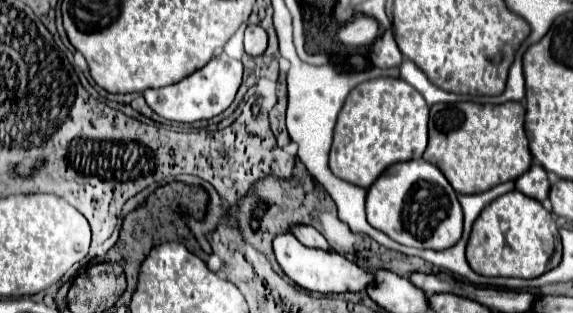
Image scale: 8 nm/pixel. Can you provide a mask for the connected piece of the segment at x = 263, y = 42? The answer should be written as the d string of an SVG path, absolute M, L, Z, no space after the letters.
M248 25L244 31L244 49L248 55L262 55L268 47L268 35L256 25Z

